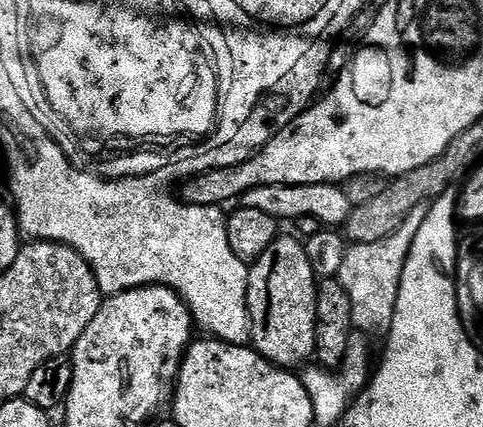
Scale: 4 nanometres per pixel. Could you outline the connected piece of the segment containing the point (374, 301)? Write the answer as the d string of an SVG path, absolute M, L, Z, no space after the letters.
M427 203L418 205L413 212L410 212L402 227L384 240L364 245L353 243L348 246L337 277L346 288L347 295L350 296L352 325L359 333L362 331L384 338L392 330L405 262L414 237L418 234L419 228L422 228L422 223L428 215L429 205Z

